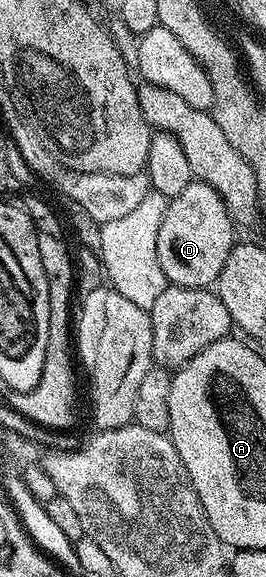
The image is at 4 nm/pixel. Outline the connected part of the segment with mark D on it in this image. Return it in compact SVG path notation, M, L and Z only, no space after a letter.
M197 179L191 180L180 195L169 198L164 219L160 223L160 235L156 235L156 259L160 259L160 271L164 271L167 282L180 287L196 287L204 289L217 282L220 271L224 271L224 263L228 263L228 255L234 250L236 226L228 215L224 199L208 183Z

